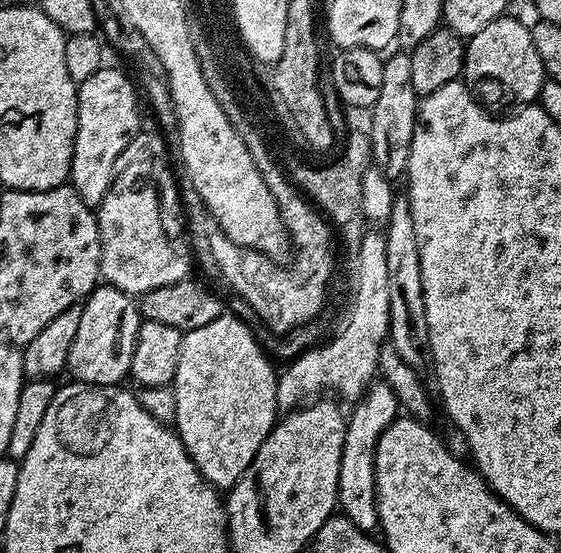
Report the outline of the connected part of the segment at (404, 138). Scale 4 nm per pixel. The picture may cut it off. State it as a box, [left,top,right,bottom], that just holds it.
[368,53,418,180]

